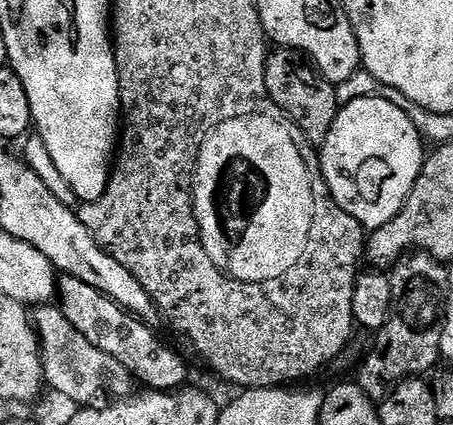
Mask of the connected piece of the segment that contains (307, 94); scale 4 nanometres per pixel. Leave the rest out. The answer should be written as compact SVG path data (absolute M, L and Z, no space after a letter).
M275 48L266 63L266 86L271 99L286 112L289 124L300 127L311 145L320 147L324 139L328 139L328 131L332 131L332 123L336 123L340 108L338 90L314 68L305 53L297 49Z

